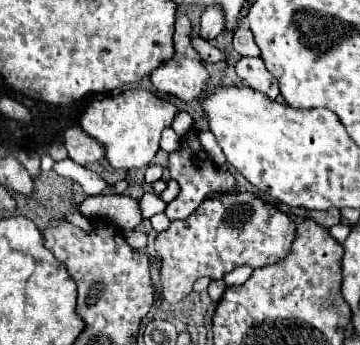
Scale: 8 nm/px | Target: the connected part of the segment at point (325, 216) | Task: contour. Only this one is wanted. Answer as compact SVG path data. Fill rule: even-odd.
M329 208L327 212L317 212L315 210L315 212L307 212L307 218L315 220L323 228L331 228L331 226L341 222L341 212L337 208Z

